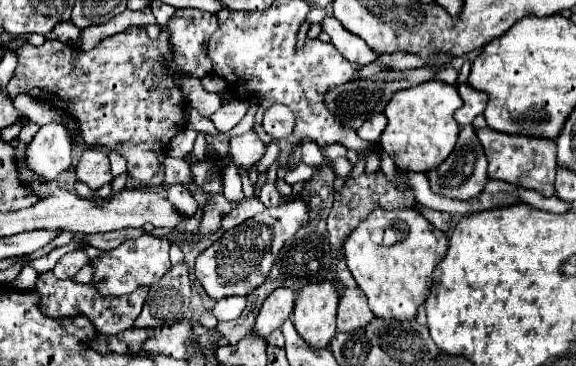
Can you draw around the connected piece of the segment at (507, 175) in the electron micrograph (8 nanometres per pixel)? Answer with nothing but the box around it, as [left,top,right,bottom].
[477,128,557,196]

